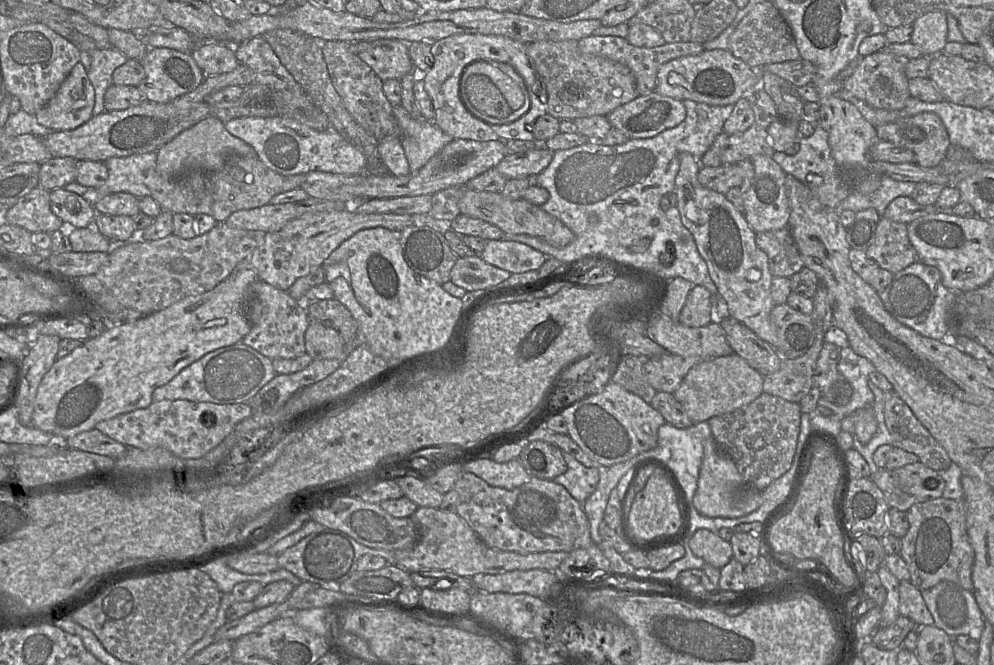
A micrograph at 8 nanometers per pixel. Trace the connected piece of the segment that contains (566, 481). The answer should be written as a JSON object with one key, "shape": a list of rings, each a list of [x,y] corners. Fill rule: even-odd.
{"shape":[[[562,451],[567,464],[567,471],[553,479],[564,486],[572,497],[583,503],[596,489],[599,482],[599,471],[588,468],[577,461],[570,453]]]}

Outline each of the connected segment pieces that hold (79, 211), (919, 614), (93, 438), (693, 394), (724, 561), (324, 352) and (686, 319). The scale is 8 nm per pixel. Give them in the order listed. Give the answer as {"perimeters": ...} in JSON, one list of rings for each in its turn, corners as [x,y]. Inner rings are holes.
{"perimeters":[[[[64,188],[50,191],[50,207],[69,228],[92,226],[97,214],[88,200]]],[[[910,581],[899,583],[899,613],[914,621],[917,626],[934,625],[921,591]]],[[[95,428],[68,438],[66,443],[70,449],[109,456],[114,459],[124,455],[127,450],[124,444],[117,442]]],[[[733,353],[728,356],[703,360],[693,366],[673,395],[689,418],[694,423],[699,423],[753,402],[763,393],[763,380],[762,374],[739,355]]],[[[707,529],[697,530],[691,537],[689,546],[695,556],[718,569],[725,567],[733,558],[730,542]]],[[[309,319],[304,342],[306,353],[313,360],[338,359],[342,364],[348,357],[340,334],[317,320]]],[[[694,285],[686,298],[679,322],[688,327],[702,327],[714,320],[710,291],[704,286]]]]}

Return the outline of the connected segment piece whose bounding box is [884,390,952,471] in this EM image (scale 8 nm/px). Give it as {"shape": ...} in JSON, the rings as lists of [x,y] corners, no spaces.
{"shape":[[[893,390],[884,393],[884,417],[893,447],[917,455],[919,462],[933,470],[949,468],[952,460],[946,450]]]}

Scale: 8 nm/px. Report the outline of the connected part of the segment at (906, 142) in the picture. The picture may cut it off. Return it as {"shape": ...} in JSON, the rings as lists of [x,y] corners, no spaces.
{"shape":[[[933,112],[900,116],[875,128],[880,140],[910,149],[914,153],[915,163],[921,167],[939,165],[950,147],[947,129]]]}

